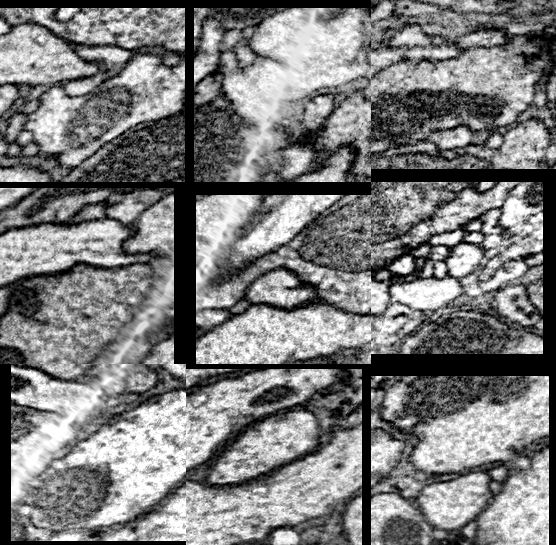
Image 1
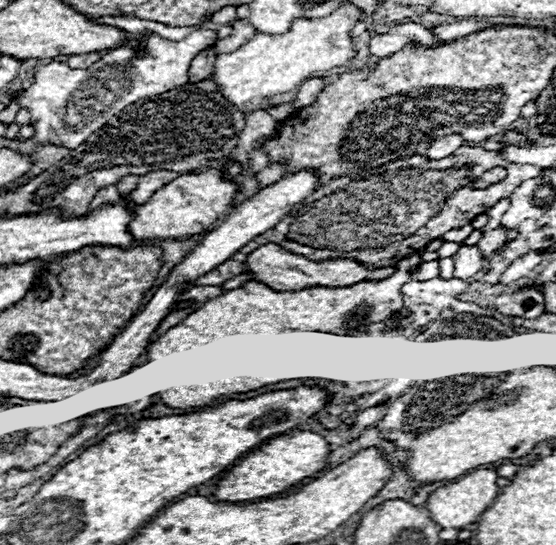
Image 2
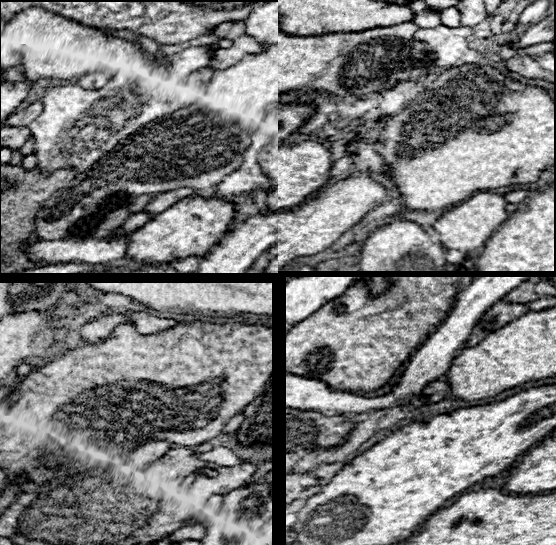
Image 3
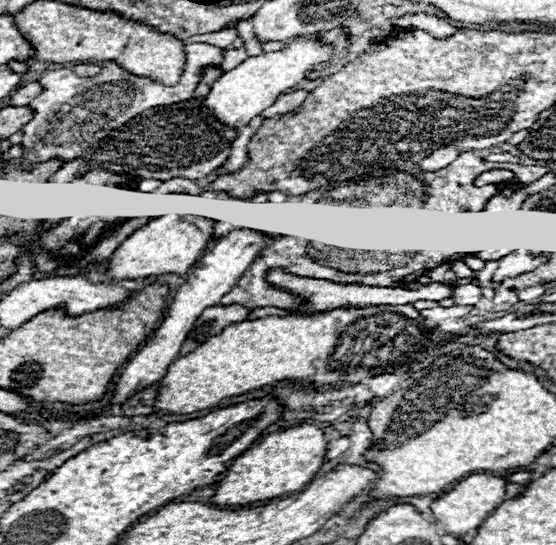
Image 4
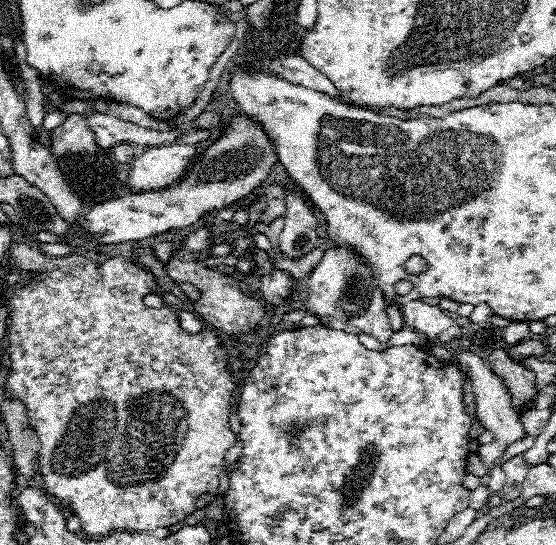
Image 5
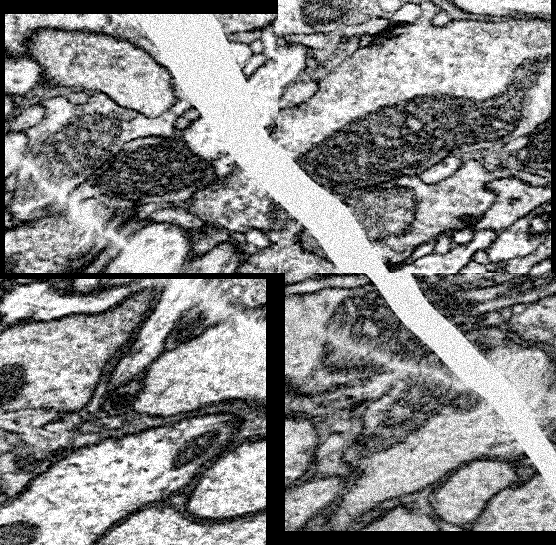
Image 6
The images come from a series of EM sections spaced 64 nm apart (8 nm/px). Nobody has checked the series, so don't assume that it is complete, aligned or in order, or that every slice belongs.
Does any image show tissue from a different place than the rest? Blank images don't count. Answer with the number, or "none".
5

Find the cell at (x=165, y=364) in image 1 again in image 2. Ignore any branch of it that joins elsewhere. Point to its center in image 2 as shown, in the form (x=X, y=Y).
(x=253, y=315)

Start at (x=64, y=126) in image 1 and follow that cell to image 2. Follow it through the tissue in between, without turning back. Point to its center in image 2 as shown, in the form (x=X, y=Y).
(x=66, y=105)

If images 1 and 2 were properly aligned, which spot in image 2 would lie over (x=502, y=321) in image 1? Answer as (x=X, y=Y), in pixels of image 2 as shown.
(x=510, y=319)

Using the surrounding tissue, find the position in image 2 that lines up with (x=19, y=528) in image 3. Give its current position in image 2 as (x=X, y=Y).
(x=295, y=233)

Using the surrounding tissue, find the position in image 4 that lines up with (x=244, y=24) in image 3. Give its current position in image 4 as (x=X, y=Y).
(x=250, y=19)

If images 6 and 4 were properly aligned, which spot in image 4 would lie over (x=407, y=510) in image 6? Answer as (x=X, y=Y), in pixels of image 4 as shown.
(x=414, y=516)

